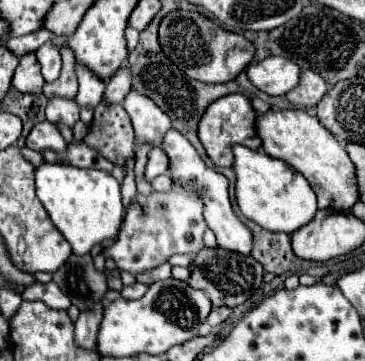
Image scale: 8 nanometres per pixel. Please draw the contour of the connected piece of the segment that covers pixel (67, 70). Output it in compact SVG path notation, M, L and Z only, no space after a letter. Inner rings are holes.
M63 44L61 48L61 56L63 56L63 68L61 74L55 82L45 84L43 94L47 98L51 96L63 96L63 98L73 98L77 94L77 76L75 76L75 54L71 54L71 50L67 50L67 46Z

